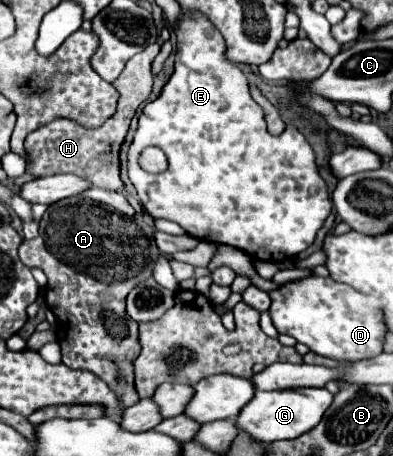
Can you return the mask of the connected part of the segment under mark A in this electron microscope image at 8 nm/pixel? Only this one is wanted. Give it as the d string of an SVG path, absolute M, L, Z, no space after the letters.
M69 197L47 207L41 219L39 235L31 241L21 243L19 259L23 261L23 265L37 267L47 275L45 303L59 319L57 341L61 345L63 363L71 369L87 369L95 373L117 393L121 405L135 405L139 397L133 385L133 361L137 359L141 347L137 341L137 323L131 321L125 313L125 297L135 285L153 275L153 267L159 259L159 249L155 245L155 229L143 219L141 213L127 217L111 205L87 197Z

